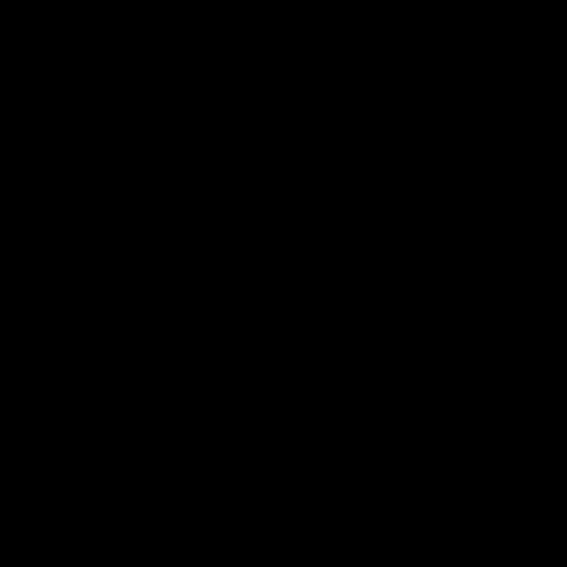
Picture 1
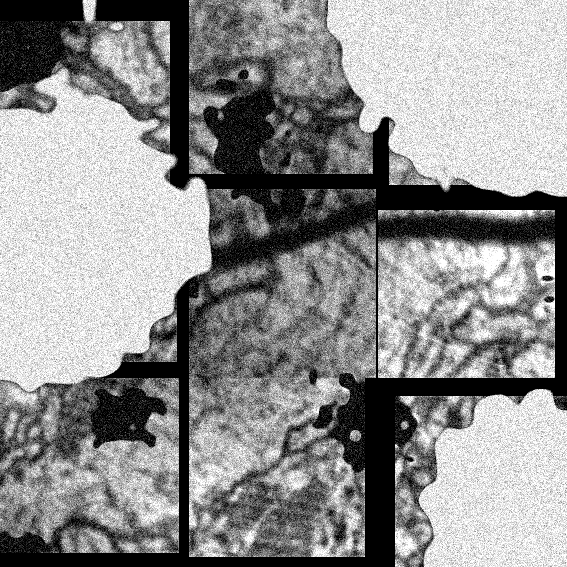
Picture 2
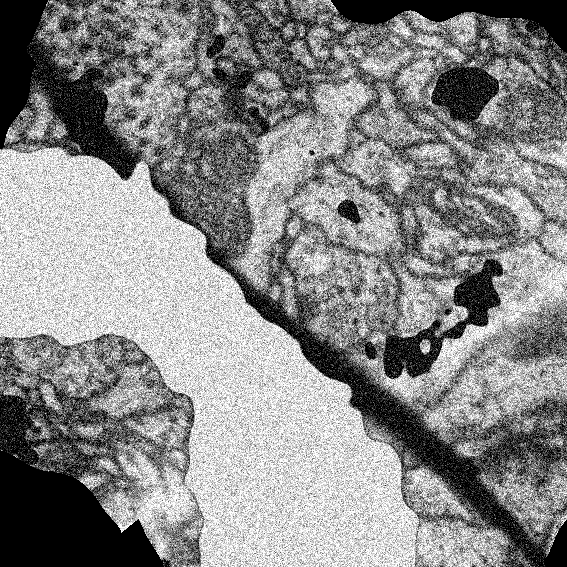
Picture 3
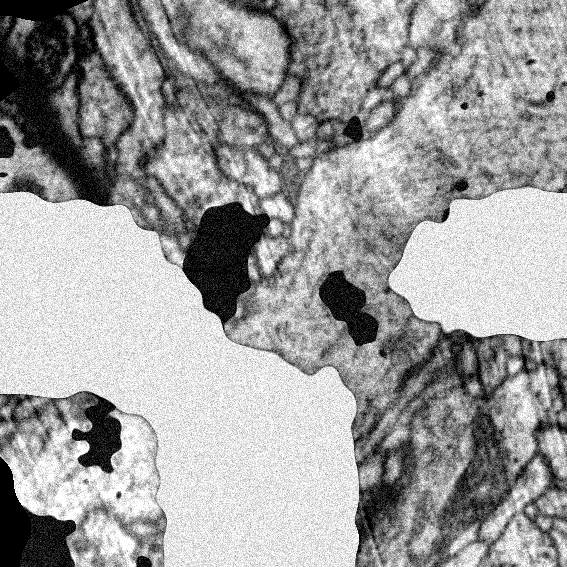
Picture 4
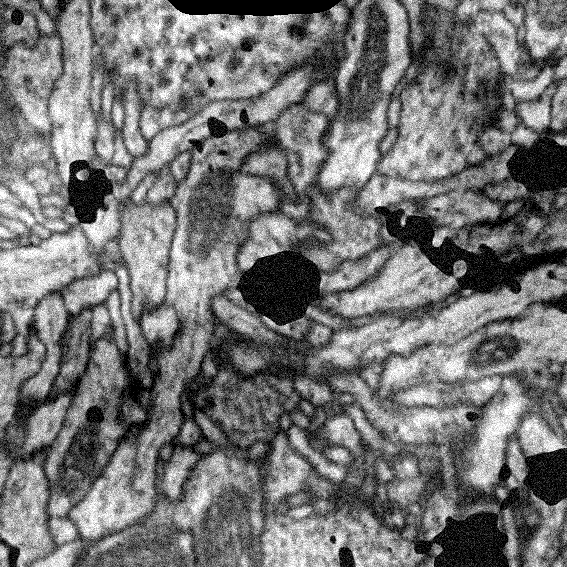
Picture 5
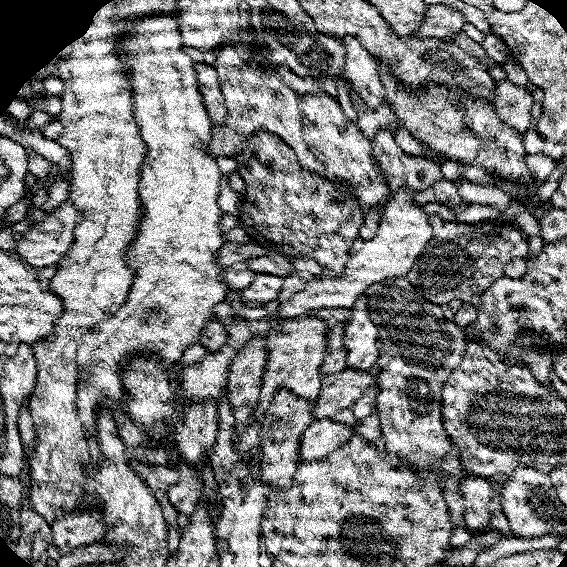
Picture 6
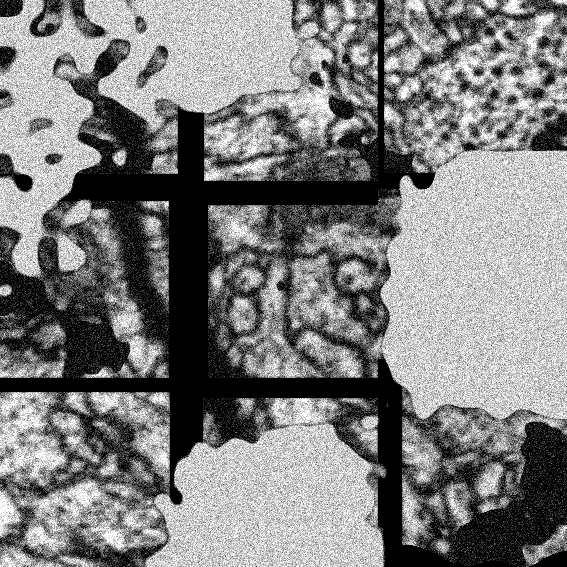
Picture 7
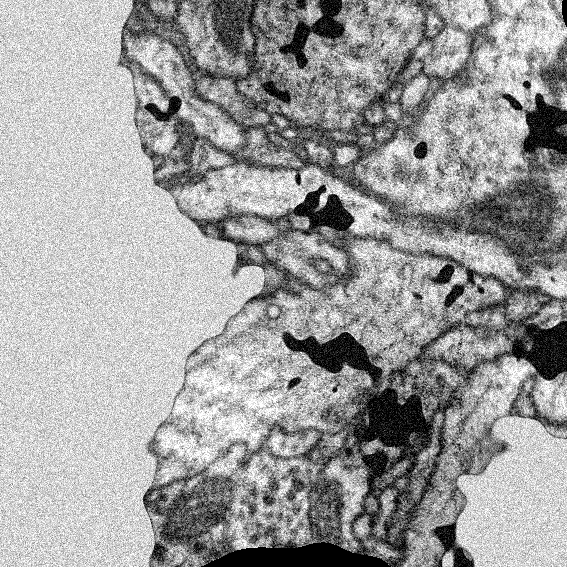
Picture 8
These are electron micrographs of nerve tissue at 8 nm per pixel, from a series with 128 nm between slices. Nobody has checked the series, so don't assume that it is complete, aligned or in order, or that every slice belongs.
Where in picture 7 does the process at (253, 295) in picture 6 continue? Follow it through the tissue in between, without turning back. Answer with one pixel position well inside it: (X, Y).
(244, 315)

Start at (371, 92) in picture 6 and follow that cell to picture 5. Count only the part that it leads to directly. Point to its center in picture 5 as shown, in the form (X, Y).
(45, 424)

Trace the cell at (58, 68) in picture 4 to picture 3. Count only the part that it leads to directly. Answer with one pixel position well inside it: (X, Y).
(454, 217)

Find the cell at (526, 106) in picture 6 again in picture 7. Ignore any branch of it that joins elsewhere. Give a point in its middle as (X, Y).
(331, 16)

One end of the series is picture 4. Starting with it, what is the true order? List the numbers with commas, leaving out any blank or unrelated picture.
4, 2, 8, 5, 7, 3, 6

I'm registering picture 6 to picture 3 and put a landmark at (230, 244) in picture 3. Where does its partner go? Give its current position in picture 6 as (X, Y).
(368, 285)

